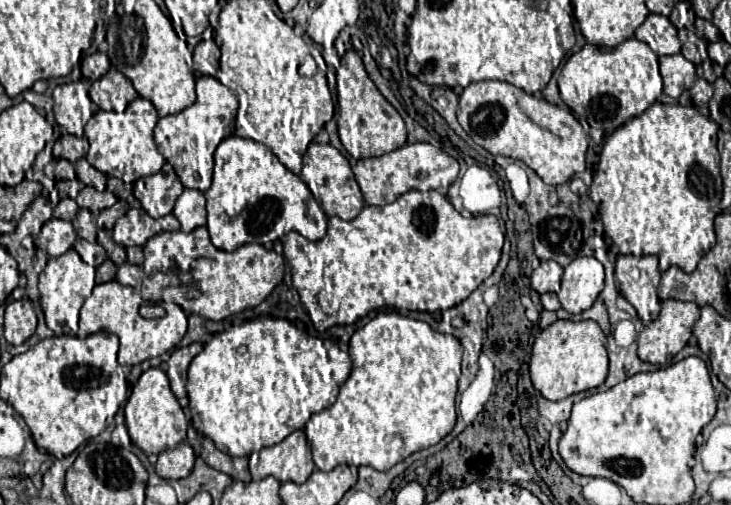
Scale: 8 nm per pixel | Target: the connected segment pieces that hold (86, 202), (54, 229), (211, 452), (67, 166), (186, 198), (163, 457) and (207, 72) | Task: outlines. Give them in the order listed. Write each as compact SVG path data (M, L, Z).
M84 187L76 197L78 206L90 210L94 215L98 215L103 209L111 207L116 202L117 198L112 192L108 190L99 192L93 187Z
M50 219L50 221L46 221L46 225L42 225L42 237L48 243L46 251L52 257L58 257L58 255L64 255L68 249L72 249L78 235L70 221Z
M204 439L204 447L202 447L202 455L200 455L210 467L230 475L233 479L243 481L245 483L251 481L251 475L248 469L247 457L230 457L222 451L218 451L214 447L214 443L210 439Z
M57 159L54 167L56 180L73 180L76 172L73 165L65 159Z
M184 189L184 193L178 197L176 207L174 207L172 213L180 221L184 233L190 233L192 229L206 225L206 199L204 199L204 193L196 191L196 189Z
M184 441L176 449L168 449L158 455L156 473L162 479L184 479L190 475L192 467L194 467L194 459L196 459L196 455L194 455L192 447Z
M201 41L193 51L193 63L195 77L214 76L219 67L218 60L220 58L220 49L215 41Z

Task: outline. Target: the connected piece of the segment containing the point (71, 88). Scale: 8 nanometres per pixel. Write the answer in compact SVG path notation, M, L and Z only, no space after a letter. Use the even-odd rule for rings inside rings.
M84 79L58 85L54 89L54 117L68 133L82 137L84 125L98 111L98 107L88 95L87 82Z

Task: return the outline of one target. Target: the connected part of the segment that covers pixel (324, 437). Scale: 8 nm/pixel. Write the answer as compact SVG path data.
M382 311L352 335L348 353L352 359L352 373L340 387L336 403L314 413L304 429L312 447L314 463L320 471L332 471L340 463L356 467L372 465L378 471L386 471L408 455L436 445L454 429L462 359L462 347L456 337L436 333L428 323L396 311Z

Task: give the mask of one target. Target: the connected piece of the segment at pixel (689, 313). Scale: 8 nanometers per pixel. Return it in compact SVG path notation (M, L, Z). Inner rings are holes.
M668 299L660 317L638 335L638 357L646 363L662 365L668 355L676 355L692 337L692 327L700 317L700 307L686 301Z

